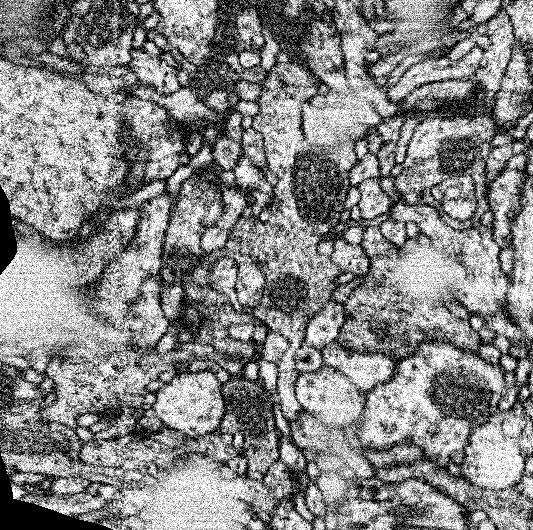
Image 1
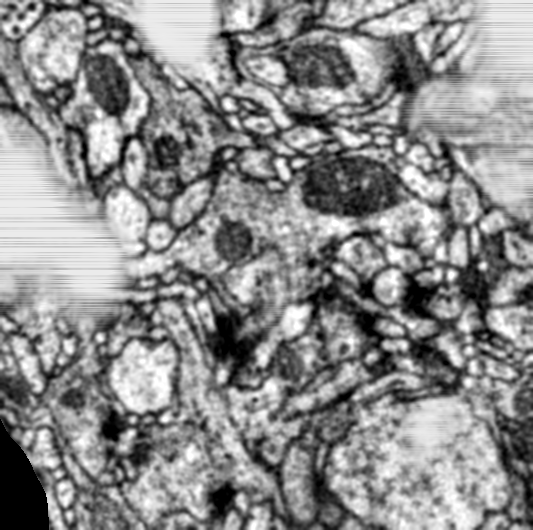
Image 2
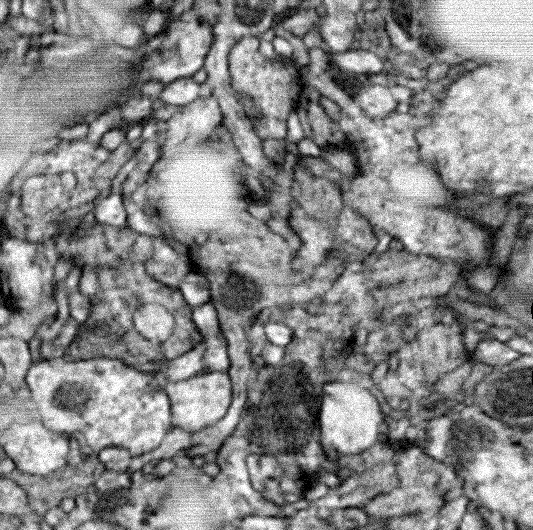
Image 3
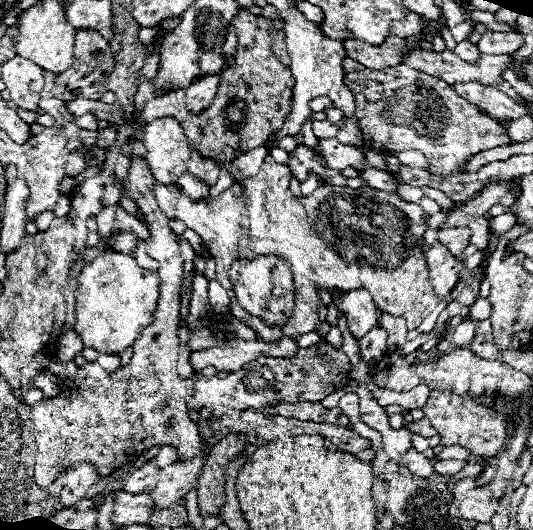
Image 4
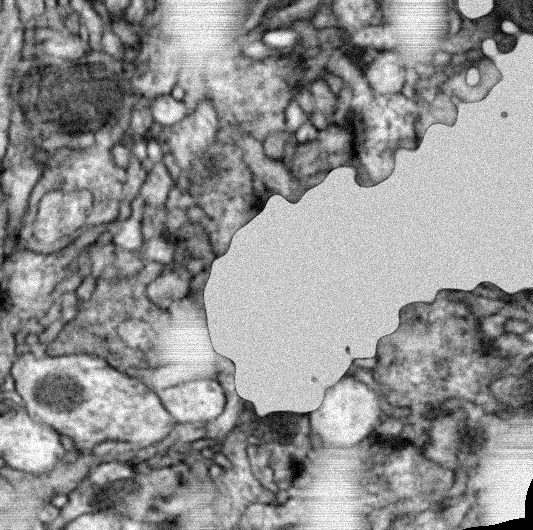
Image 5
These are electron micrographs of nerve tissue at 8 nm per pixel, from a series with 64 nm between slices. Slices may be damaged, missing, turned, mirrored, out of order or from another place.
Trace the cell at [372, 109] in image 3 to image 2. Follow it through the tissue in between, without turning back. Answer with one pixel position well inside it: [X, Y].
[497, 369]

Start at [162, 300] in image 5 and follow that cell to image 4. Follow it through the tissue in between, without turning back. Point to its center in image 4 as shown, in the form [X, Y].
[301, 160]

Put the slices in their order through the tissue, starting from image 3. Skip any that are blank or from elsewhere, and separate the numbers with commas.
3, 5, 1, 2, 4

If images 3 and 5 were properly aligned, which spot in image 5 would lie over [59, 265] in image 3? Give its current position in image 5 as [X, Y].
[63, 272]

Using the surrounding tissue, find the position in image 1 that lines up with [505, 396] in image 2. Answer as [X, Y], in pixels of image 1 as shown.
[105, 59]

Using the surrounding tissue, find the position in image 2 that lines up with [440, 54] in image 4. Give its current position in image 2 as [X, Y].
[317, 9]

